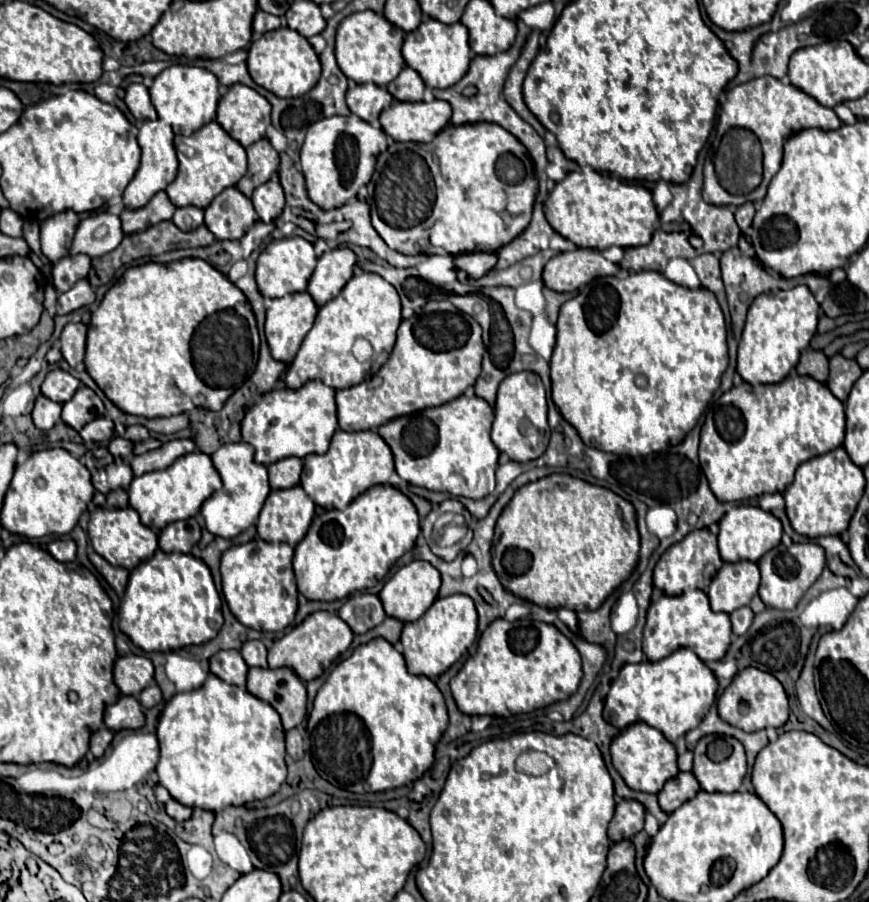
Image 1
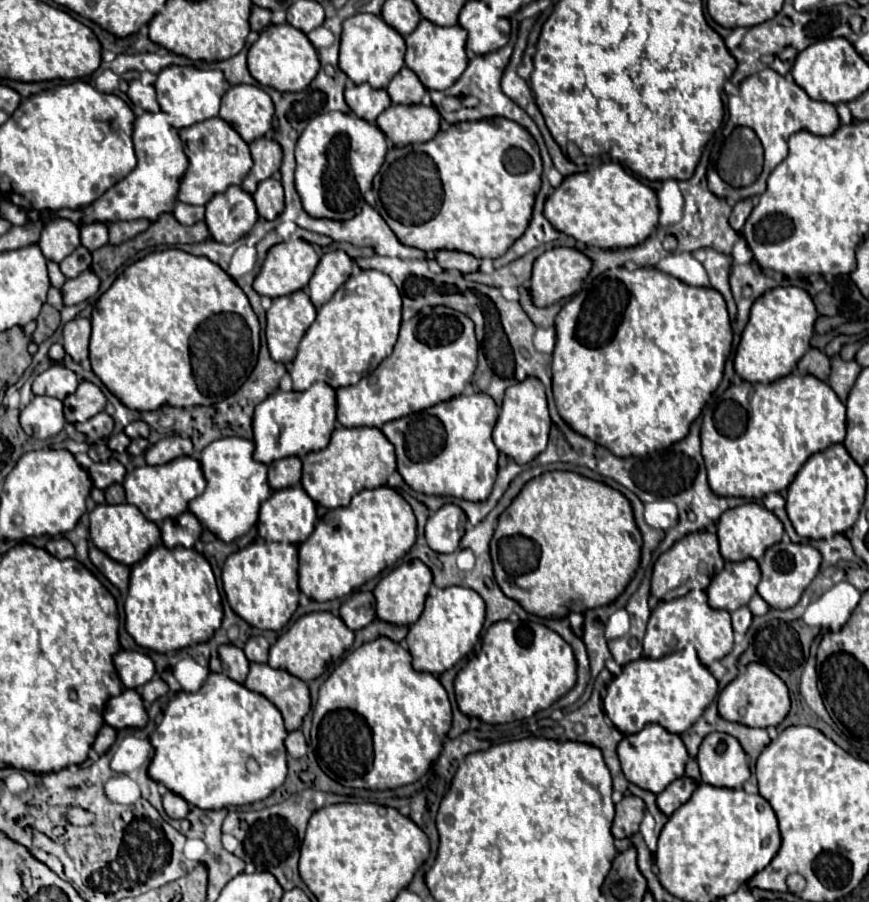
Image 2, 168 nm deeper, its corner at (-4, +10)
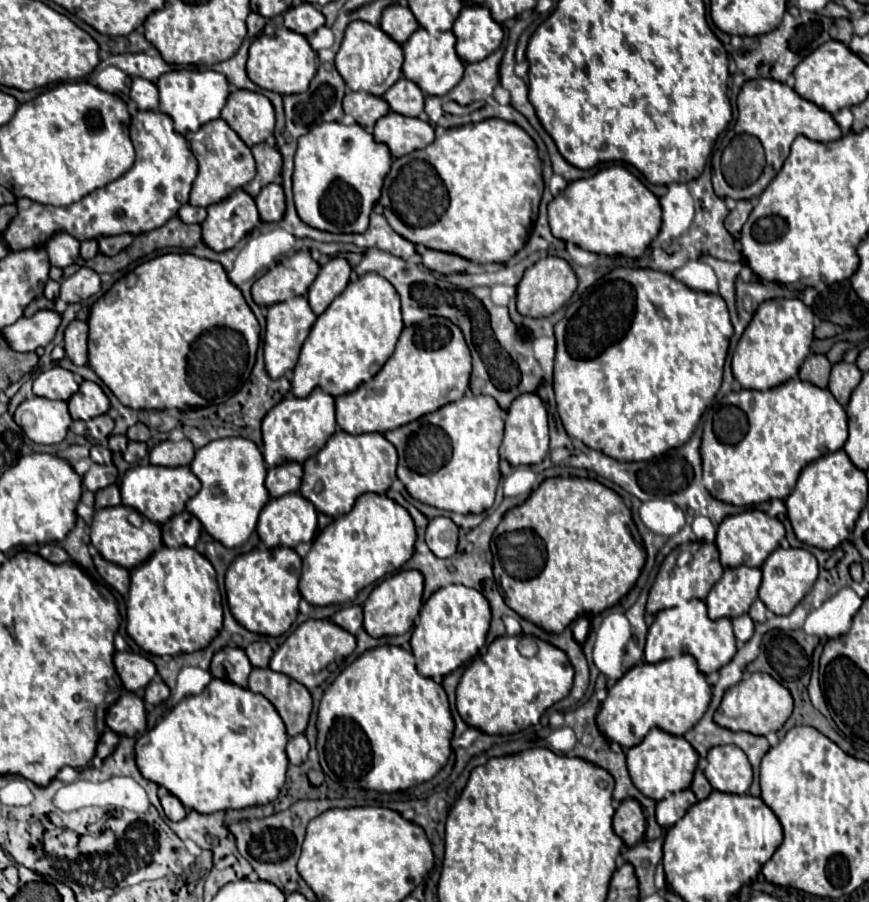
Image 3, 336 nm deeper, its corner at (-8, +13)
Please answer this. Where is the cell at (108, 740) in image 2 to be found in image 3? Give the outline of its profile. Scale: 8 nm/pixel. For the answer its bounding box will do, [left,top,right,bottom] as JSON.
[97,730,119,758]

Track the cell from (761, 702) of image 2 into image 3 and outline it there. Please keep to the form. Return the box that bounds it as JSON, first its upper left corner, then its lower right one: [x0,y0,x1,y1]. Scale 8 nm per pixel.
[715,672,793,736]

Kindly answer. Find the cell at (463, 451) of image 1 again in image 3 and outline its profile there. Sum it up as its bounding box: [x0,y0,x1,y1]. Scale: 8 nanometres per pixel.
[385,389,503,514]

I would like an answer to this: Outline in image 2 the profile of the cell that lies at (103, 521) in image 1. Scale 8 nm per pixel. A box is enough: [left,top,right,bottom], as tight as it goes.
[89,505,159,565]

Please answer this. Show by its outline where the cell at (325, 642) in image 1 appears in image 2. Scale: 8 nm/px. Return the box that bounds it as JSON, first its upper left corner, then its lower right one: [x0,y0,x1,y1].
[269,611,353,681]

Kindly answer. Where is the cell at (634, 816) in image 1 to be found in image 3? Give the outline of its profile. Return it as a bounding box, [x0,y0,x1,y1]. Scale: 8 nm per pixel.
[613,800,645,846]

